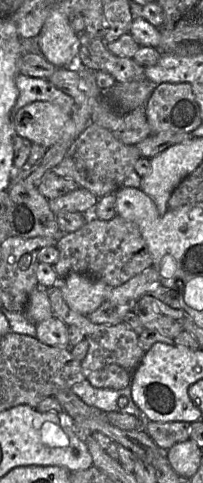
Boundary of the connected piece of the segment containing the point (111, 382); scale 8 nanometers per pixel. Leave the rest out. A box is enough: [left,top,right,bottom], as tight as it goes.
[38,285,145,389]

